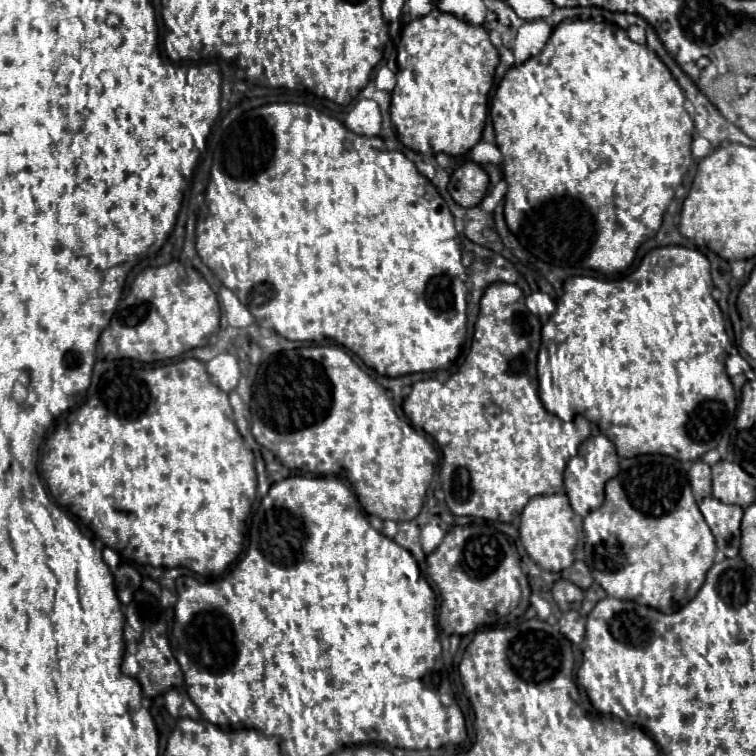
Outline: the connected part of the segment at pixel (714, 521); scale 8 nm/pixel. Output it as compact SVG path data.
M712 496L700 502L700 512L704 514L718 550L726 558L734 558L740 552L740 522L744 510L740 506L724 504Z

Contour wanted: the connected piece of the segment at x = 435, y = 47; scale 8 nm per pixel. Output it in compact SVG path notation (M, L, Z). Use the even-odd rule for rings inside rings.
M434 8L428 16L412 20L401 33L397 54L396 88L392 92L392 124L398 140L422 154L436 156L440 152L448 156L462 156L470 152L482 138L488 94L494 84L494 70L498 66L498 50L492 46L488 32L482 26L466 24L456 16Z

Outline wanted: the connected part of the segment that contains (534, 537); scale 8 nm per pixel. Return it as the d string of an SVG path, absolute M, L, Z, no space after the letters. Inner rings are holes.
M564 492L552 496L534 496L520 516L519 537L528 556L548 572L562 572L570 568L576 560L574 550L580 538L580 528L574 520L574 510L570 508L568 496Z

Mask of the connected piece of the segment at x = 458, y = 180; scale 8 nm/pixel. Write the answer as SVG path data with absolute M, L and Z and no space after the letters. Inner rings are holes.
M466 162L452 172L448 190L460 206L478 206L488 190L488 174L476 162Z

